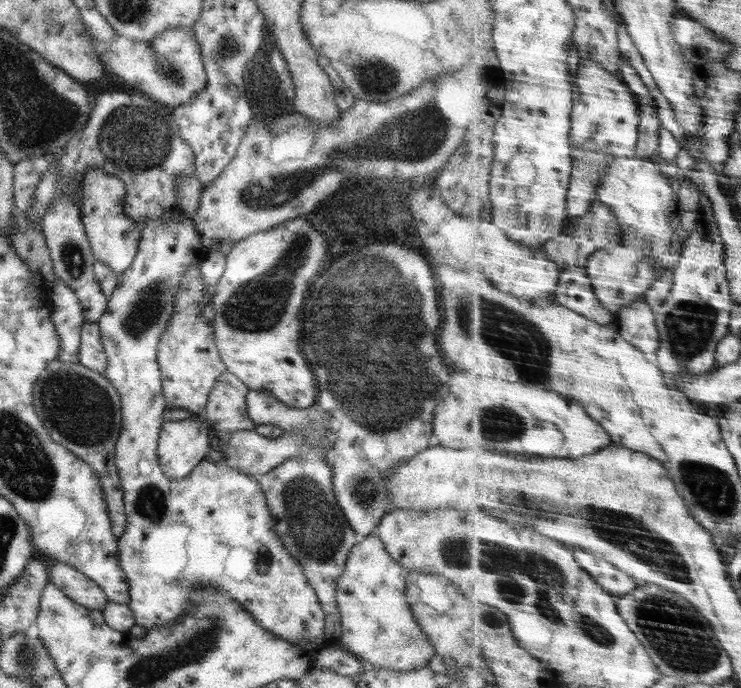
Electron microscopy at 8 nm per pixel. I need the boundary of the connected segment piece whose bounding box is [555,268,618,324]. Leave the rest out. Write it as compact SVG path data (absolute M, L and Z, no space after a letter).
M565 268L555 298L568 308L591 317L598 324L612 324L618 320L618 314L604 307L604 303L596 295L587 268Z

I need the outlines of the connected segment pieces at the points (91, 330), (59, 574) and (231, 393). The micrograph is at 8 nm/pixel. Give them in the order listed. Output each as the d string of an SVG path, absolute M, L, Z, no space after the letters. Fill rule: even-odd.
M85 321L82 326L79 363L100 375L106 371L107 359L97 323Z
M66 563L47 565L49 582L55 584L72 601L89 609L104 610L109 598L105 592L83 572Z
M224 372L209 394L204 418L212 431L254 429L255 420L248 417L246 394L249 389L230 372Z

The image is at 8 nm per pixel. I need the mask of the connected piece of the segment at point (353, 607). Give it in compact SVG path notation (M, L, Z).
M374 534L360 537L360 541L350 548L344 570L336 582L336 600L341 616L339 645L344 650L355 654L362 662L378 668L406 672L428 667L430 660L436 655L436 649L430 643L426 633L420 629L408 605L405 590L406 577L409 574L408 569L388 555L382 539Z

